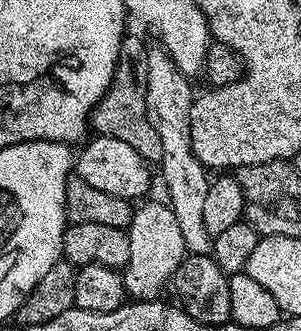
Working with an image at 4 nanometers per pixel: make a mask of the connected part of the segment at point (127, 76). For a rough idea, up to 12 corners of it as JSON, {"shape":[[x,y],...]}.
{"shape":[[133,32],[120,44],[92,130],[124,140],[147,163],[162,161],[148,124],[148,46]]}

